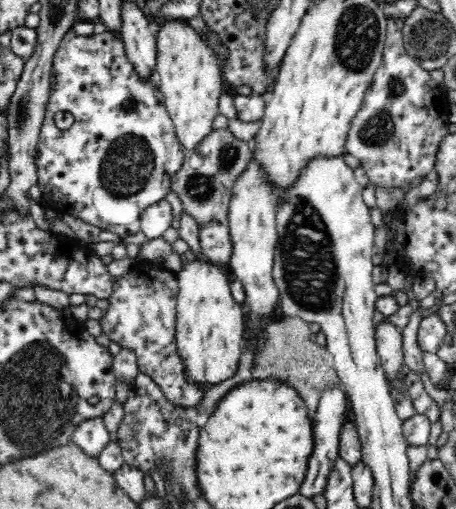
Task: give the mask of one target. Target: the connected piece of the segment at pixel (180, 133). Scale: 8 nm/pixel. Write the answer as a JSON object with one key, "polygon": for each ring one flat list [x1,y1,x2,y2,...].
{"polygon":[[167,21,156,32,158,89,165,96,165,107,173,120,176,136,185,151,196,149,213,131,213,121,219,115,219,97,223,95,222,64,213,49,198,37,198,33,182,21]]}

